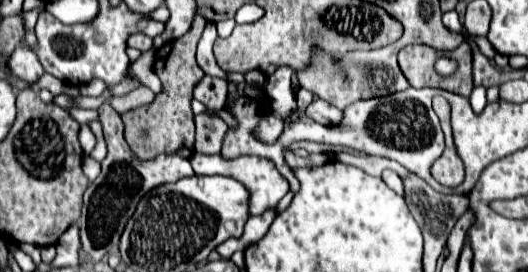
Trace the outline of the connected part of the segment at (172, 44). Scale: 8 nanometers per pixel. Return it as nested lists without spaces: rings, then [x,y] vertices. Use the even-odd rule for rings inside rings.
[[[197,17],[191,33],[185,33],[183,37],[165,43],[156,51],[154,70],[159,75],[159,79],[163,81],[163,87],[165,87],[163,93],[157,95],[151,105],[139,107],[139,109],[123,115],[127,143],[141,161],[149,161],[161,153],[179,155],[183,159],[189,159],[193,153],[195,141],[194,114],[191,109],[193,85],[203,75],[197,71],[199,67],[195,63],[195,47],[203,33],[205,23],[207,21],[203,17]]]

